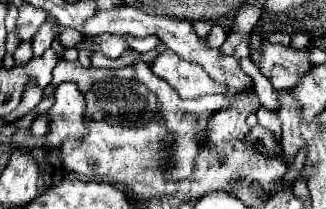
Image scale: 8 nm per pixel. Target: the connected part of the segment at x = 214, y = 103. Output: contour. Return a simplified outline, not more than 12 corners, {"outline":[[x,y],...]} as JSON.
{"outline":[[144,62],[138,82],[158,98],[160,124],[178,134],[174,176],[192,174],[198,138],[228,96],[182,100]]}

